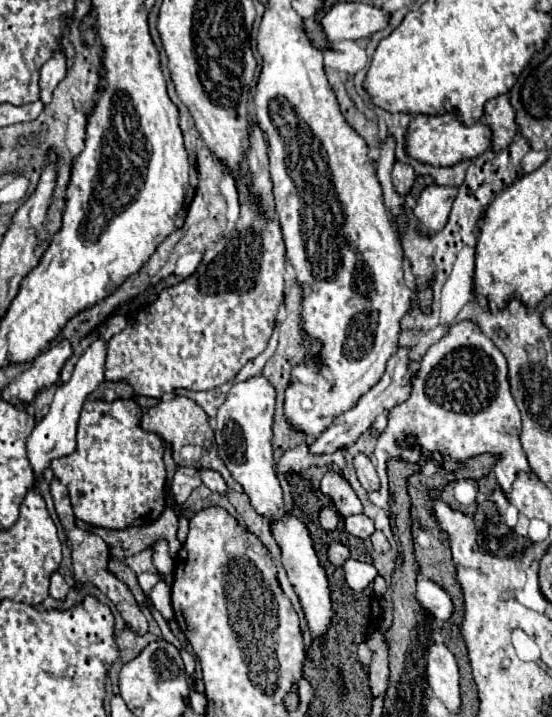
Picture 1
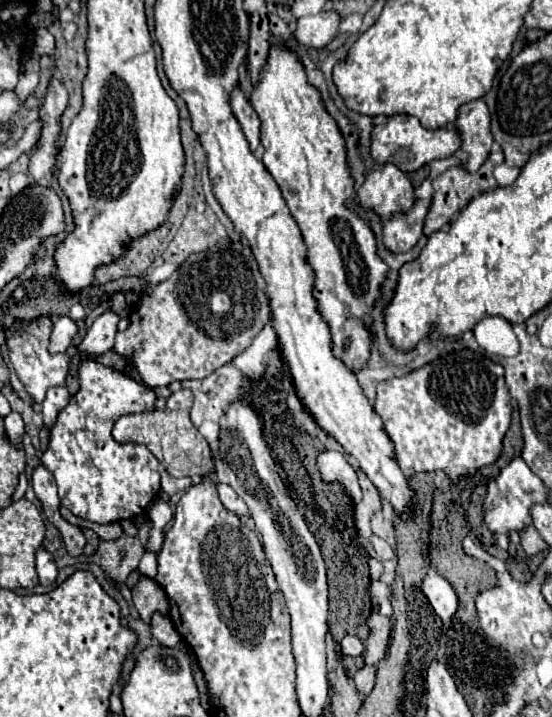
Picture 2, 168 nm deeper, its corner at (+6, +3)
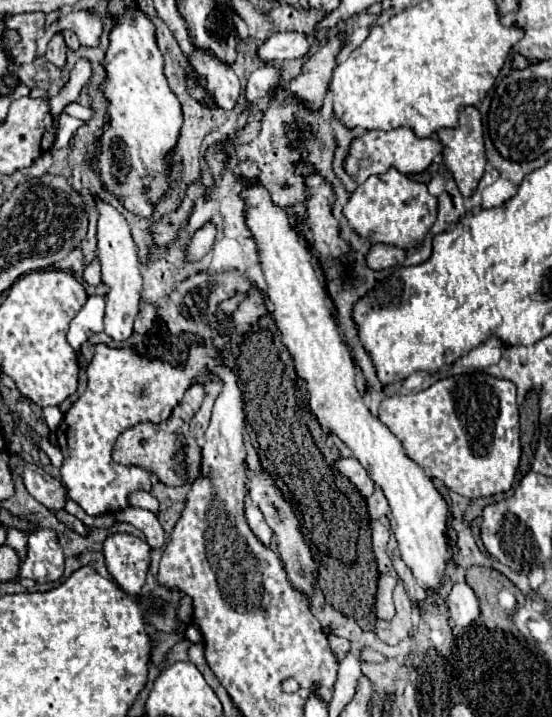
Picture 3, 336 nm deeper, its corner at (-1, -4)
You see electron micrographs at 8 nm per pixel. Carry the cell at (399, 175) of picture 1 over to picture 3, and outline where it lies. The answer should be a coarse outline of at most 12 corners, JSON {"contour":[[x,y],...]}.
{"contour":[[396,168],[356,188],[344,216],[372,244],[412,250],[436,198]]}

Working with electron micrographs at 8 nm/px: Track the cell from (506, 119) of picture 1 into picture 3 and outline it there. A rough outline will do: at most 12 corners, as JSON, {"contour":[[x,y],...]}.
{"contour":[[466,106],[460,126],[438,132],[444,164],[472,196],[486,168],[484,126]]}

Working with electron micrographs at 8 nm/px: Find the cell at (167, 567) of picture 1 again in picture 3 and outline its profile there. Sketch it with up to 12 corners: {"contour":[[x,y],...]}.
{"contour":[[148,492],[130,494],[130,502],[154,514],[160,512],[160,504]]}

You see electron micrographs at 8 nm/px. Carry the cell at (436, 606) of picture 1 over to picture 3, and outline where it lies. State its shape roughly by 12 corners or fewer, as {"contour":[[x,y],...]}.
{"contour":[[466,582],[446,596],[456,626],[468,626],[480,614],[478,598]]}

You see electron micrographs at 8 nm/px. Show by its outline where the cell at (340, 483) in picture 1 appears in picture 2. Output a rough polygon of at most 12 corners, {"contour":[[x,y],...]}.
{"contour":[[321,451],[319,473],[339,481],[351,493],[353,505],[363,495],[353,465],[339,451]]}

